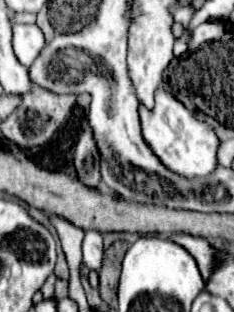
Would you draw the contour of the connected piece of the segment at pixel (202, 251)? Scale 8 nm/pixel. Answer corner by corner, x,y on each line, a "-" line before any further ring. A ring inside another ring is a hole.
171,233
169,241
185,247
193,255
193,259
197,261
203,279
209,277
211,267
215,263
215,251
209,245
209,241
205,241
203,237
193,237
193,235
185,235
185,233

